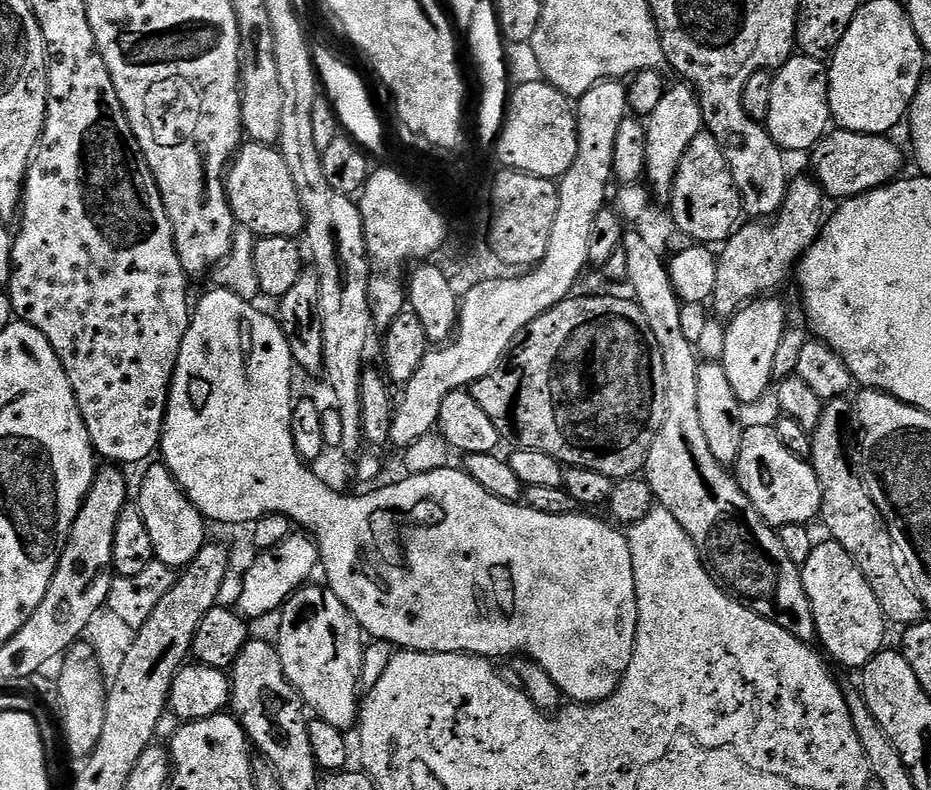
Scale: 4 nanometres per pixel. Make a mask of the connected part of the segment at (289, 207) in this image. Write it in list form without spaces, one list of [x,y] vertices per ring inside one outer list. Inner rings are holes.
[[[245,143],[236,153],[224,182],[228,205],[241,229],[249,228],[253,237],[299,237],[305,231],[304,207],[300,204],[290,166],[282,158],[279,147],[267,144]]]

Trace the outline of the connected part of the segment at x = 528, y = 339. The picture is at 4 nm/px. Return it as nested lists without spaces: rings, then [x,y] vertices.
[[[580,296],[558,302],[546,314],[534,318],[530,326],[526,326],[514,338],[514,342],[508,348],[508,353],[476,384],[471,385],[470,391],[474,402],[486,410],[486,418],[494,422],[505,441],[508,440],[517,449],[526,451],[540,451],[548,454],[550,458],[559,460],[564,466],[570,468],[585,468],[586,470],[598,470],[598,474],[606,474],[614,482],[627,480],[643,473],[644,463],[648,457],[650,446],[662,426],[662,418],[666,418],[666,378],[662,374],[662,354],[658,350],[658,342],[654,342],[654,334],[650,334],[650,326],[642,314],[642,310],[635,300],[620,296]]]

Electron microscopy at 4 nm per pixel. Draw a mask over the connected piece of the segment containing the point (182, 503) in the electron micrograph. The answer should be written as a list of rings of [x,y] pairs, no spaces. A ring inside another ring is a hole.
[[[163,462],[155,463],[149,463],[143,469],[145,472],[140,480],[138,507],[142,514],[142,522],[146,522],[146,530],[150,534],[153,557],[170,568],[183,570],[196,557],[198,550],[205,546],[206,521],[194,506],[194,502],[190,502],[180,483],[172,477],[167,466]]]

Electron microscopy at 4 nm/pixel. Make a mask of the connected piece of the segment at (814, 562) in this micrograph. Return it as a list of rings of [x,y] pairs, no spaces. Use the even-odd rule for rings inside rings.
[[[828,538],[825,541],[825,544],[817,543],[813,547],[810,558],[806,558],[800,570],[806,598],[810,598],[814,614],[816,640],[842,667],[862,670],[885,647],[884,611],[878,606],[874,590],[870,590],[870,582],[866,582],[854,558],[850,558],[835,540]]]

